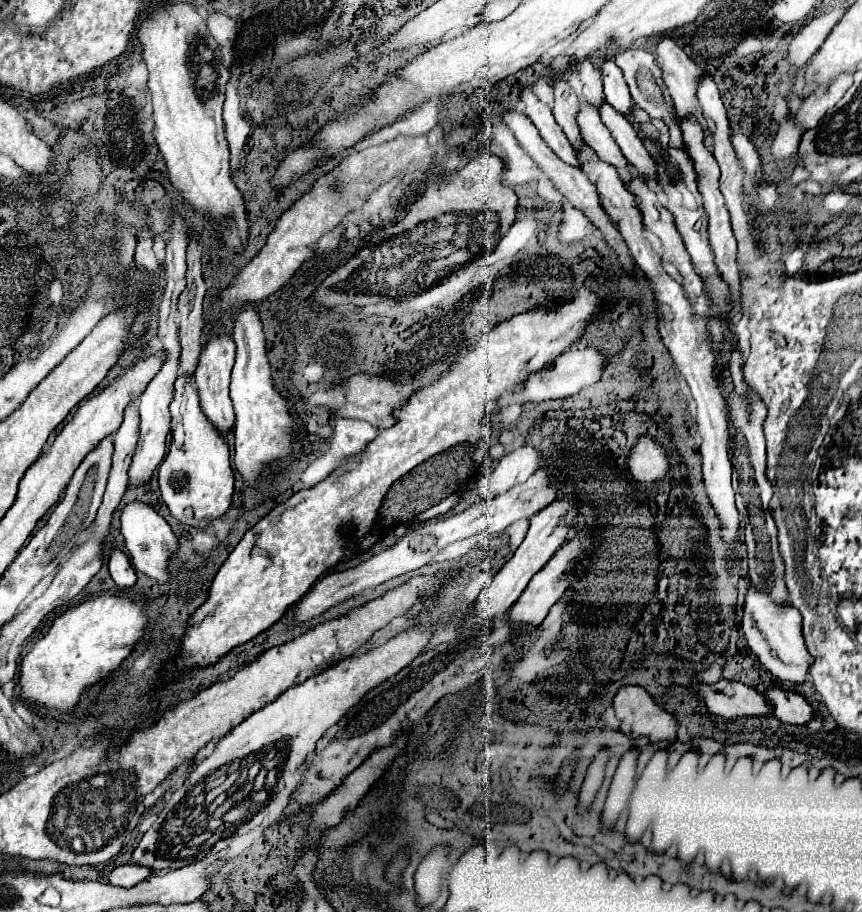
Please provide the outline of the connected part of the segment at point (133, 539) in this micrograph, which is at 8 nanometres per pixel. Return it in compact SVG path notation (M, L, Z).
M131 501L121 511L121 533L125 537L127 551L131 553L133 567L137 571L153 577L159 583L169 581L171 575L167 573L167 559L177 549L177 537L173 535L167 521L161 515L157 515L149 505L139 503L139 501Z

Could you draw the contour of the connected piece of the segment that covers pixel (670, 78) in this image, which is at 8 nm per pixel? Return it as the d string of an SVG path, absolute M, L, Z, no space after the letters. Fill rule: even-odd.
M663 37L657 43L655 55L659 59L663 79L669 87L669 95L673 95L677 113L679 115L695 113L697 109L695 89L703 69L699 69L671 37Z

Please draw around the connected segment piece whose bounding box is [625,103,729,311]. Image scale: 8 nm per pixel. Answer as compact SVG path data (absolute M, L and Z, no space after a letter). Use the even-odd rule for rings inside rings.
M637 103L631 105L631 109L629 109L629 113L625 113L625 117L633 123L633 129L637 131L637 137L641 139L643 147L649 151L651 159L655 161L655 171L657 171L655 185L667 197L667 207L669 207L671 215L675 217L677 231L679 231L681 239L685 241L685 247L687 247L687 251L691 255L693 265L697 265L699 275L705 279L705 293L711 295L711 301L717 305L719 311L723 311L725 303L727 303L729 289L721 281L721 277L719 277L719 273L715 269L715 263L713 263L713 253L711 253L711 247L709 247L709 241L707 241L707 215L703 211L701 195L699 195L697 185L695 185L695 171L693 171L689 155L681 147L671 147L669 145L669 127L667 127L667 123L663 119L649 117L647 111L641 111L637 107ZM699 219L701 219L701 225L695 225Z

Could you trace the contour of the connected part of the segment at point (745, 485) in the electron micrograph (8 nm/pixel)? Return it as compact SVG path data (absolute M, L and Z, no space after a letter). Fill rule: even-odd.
M707 313L709 317L709 335L713 339L715 345L715 365L719 369L719 381L721 381L721 393L727 401L727 413L729 413L729 433L731 433L731 441L729 441L729 457L731 457L731 465L733 465L733 491L735 491L735 501L737 501L737 509L741 513L745 513L745 545L747 545L747 553L749 553L749 577L753 579L753 583L757 583L759 587L763 587L765 591L771 593L771 597L777 603L785 603L789 593L787 587L783 583L783 559L779 555L777 549L777 527L773 523L773 517L769 513L769 499L771 499L771 485L765 477L765 435L763 435L763 423L765 423L765 415L767 415L767 407L761 403L761 399L751 391L751 413L745 413L743 409L743 401L739 397L733 397L733 389L731 389L731 379L725 371L725 361L727 357L721 353L723 351L723 323L719 319L715 319L713 313Z

